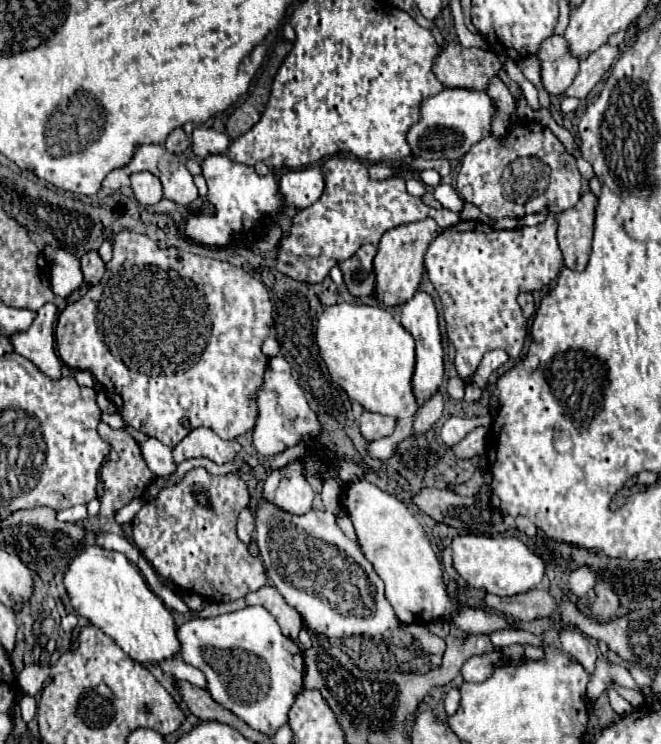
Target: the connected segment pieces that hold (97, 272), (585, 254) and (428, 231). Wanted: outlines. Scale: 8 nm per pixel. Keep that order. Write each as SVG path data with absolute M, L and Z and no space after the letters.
M91 251L87 255L83 255L81 259L81 269L83 269L83 277L87 285L97 285L105 273L105 263L101 261L97 251Z
M587 191L581 195L573 209L557 215L557 239L563 251L565 265L573 271L583 271L591 255L593 221L595 221L597 197Z
M427 217L421 221L413 221L407 225L399 225L395 229L389 229L377 247L375 255L375 273L377 273L377 297L383 305L403 305L407 299L411 299L421 283L423 271L425 271L425 251L429 243L441 233L443 229L435 223L435 219Z

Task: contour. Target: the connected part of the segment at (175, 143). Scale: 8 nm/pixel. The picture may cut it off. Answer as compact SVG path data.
M177 127L165 141L165 147L175 155L181 155L189 145L191 145L191 139L187 137L187 133L181 127Z

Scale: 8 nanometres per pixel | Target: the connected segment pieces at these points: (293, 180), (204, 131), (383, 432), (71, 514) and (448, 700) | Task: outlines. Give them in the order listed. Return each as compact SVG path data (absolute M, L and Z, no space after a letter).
M319 165L287 171L281 177L279 189L285 195L289 207L305 209L323 195L323 171Z
M197 127L193 131L191 139L193 139L193 153L201 159L211 153L227 153L227 149L229 149L229 137L215 129Z
M363 411L357 419L359 433L365 441L377 441L377 439L383 439L383 437L389 437L395 431L397 423L399 423L399 419L395 419L395 417L371 415L369 411Z
M75 505L75 507L69 509L67 513L65 513L65 511L57 513L57 517L59 517L61 521L85 521L89 515L87 515L87 507L85 507L85 505Z
M457 687L449 689L445 697L445 709L447 709L447 715L455 715L455 711L459 709L459 689Z

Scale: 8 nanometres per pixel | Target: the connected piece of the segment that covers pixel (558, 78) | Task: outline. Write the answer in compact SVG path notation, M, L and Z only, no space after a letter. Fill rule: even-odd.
M551 35L539 49L541 57L541 81L547 93L563 95L577 75L579 61L569 55L567 43L559 35Z

